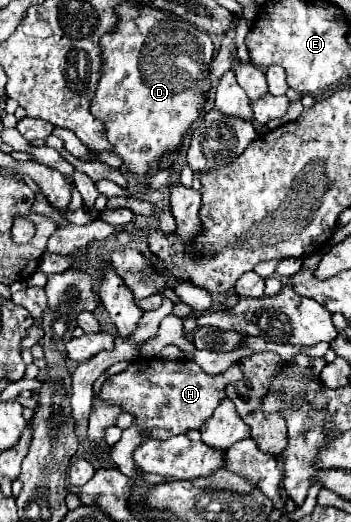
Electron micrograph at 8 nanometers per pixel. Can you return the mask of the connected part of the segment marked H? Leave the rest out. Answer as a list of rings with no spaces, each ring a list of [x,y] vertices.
[[[165,361],[163,367],[155,369],[147,363],[147,371],[143,373],[131,373],[129,369],[111,375],[99,391],[101,399],[115,401],[123,407],[123,411],[135,415],[135,423],[123,431],[123,437],[113,445],[111,449],[111,459],[117,465],[117,469],[127,475],[127,477],[139,477],[141,471],[133,465],[131,453],[135,447],[139,447],[145,439],[139,437],[139,431],[149,429],[153,439],[169,439],[173,435],[185,433],[187,429],[199,429],[217,409],[219,401],[225,397],[225,385],[239,381],[241,369],[239,367],[229,367],[225,373],[213,377],[207,375],[197,363],[191,361]]]

